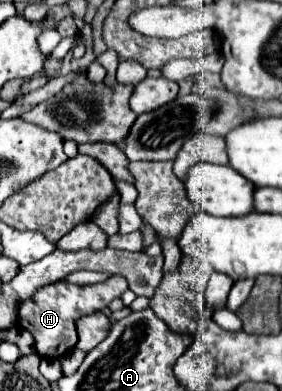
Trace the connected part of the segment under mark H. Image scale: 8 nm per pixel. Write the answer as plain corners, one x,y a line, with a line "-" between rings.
111,276
107,282
93,286
71,286
71,284
51,284
33,294
33,298
25,300
19,308
19,326
27,328
35,338
35,350
41,358
61,358
71,348
75,348
75,326
77,320
85,314
99,312
109,306
111,300
119,298
127,290
127,280
123,276

